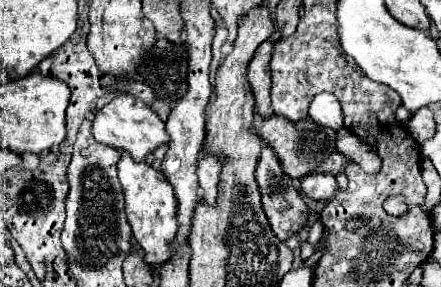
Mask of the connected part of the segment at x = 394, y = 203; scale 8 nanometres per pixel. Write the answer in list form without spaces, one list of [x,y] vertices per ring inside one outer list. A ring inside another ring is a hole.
[[[402,195],[389,197],[384,202],[383,208],[393,217],[397,217],[397,212],[406,212],[408,210],[405,198]]]

